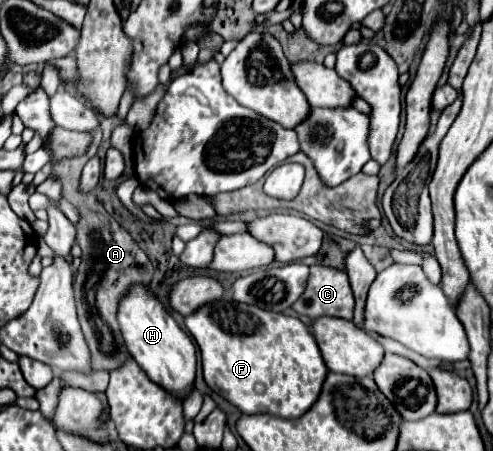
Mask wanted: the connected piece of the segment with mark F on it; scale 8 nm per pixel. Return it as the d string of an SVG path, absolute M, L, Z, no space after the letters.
M225 294L223 298L209 302L195 314L187 316L185 326L199 344L205 382L217 394L235 404L243 414L271 414L291 420L303 416L317 402L323 380L327 376L327 366L323 364L323 356L319 352L315 336L299 318L241 304Z

